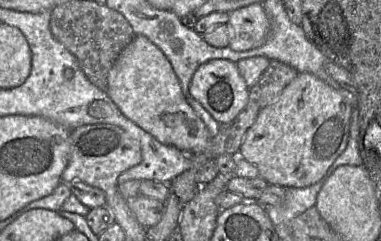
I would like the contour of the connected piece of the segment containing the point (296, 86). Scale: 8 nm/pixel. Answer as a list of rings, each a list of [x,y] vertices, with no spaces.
[[[298,73],[279,97],[263,108],[248,128],[239,149],[243,159],[257,167],[259,177],[268,184],[304,188],[318,182],[335,159],[345,150],[353,107],[332,86],[310,73]]]

